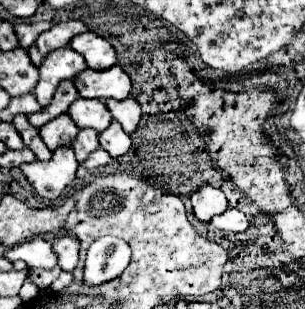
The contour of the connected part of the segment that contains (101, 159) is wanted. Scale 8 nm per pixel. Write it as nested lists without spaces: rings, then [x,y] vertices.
[[[98,149],[98,151],[94,151],[82,165],[80,165],[80,171],[78,171],[78,177],[84,177],[84,175],[88,175],[90,171],[94,171],[94,169],[98,169],[98,167],[104,167],[104,165],[108,165],[112,161],[112,157],[104,151],[104,149]]]

